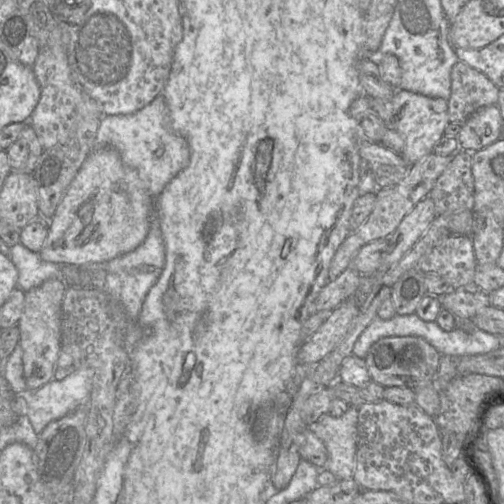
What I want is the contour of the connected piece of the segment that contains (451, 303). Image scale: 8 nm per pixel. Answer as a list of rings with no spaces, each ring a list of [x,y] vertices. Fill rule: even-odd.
[[[474,283],[437,296],[442,308],[455,317],[472,319],[482,308],[490,306],[489,294]]]

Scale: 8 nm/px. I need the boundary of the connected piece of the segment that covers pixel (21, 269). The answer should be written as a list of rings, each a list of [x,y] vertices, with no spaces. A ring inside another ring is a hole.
[[[20,242],[10,248],[9,257],[18,271],[17,288],[27,292],[49,279],[62,279],[63,265],[45,262]]]

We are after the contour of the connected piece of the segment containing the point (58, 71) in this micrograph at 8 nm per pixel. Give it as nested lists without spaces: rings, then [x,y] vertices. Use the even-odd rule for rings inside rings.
[[[57,21],[47,46],[39,48],[32,71],[40,87],[40,97],[28,123],[44,150],[66,143],[85,117],[102,119],[103,110],[99,103],[74,84]]]

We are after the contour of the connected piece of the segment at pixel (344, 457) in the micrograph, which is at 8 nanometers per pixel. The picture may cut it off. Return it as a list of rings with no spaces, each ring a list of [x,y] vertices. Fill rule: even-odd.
[[[349,406],[340,417],[325,414],[308,425],[308,429],[323,441],[328,451],[325,467],[319,469],[327,469],[338,480],[351,479],[355,472],[357,408]]]

